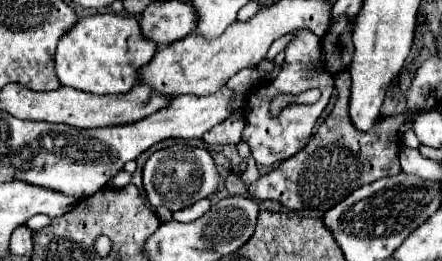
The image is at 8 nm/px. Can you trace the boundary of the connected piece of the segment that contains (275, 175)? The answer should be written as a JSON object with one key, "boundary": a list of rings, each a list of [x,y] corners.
{"boundary":[[[342,71],[334,75],[334,85],[338,89],[338,101],[324,123],[318,127],[316,135],[308,145],[282,161],[274,171],[262,175],[256,183],[248,187],[250,195],[256,199],[272,199],[282,203],[288,209],[310,209],[310,211],[328,211],[342,199],[346,199],[360,185],[368,185],[380,177],[400,173],[398,163],[398,141],[396,131],[412,111],[404,111],[398,117],[380,119],[370,131],[362,133],[350,123],[348,99],[350,99],[350,75]]]}

